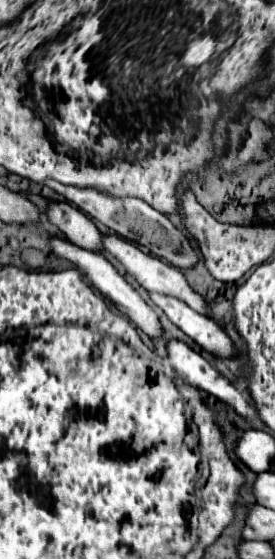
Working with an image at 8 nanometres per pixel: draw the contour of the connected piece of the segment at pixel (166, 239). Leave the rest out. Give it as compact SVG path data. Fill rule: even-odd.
M44 181L44 185L48 185L50 189L54 189L56 193L64 195L70 203L74 203L78 209L82 209L86 215L90 215L92 219L100 221L102 225L106 225L108 229L112 229L116 235L136 241L138 245L144 245L150 249L150 253L154 253L160 259L166 259L168 263L172 263L174 267L192 267L198 259L194 247L190 245L188 237L178 231L166 215L162 215L160 211L156 211L154 207L148 207L146 201L136 199L136 197L112 197L106 191L98 191L94 187L72 187L72 185L62 185L58 181Z

